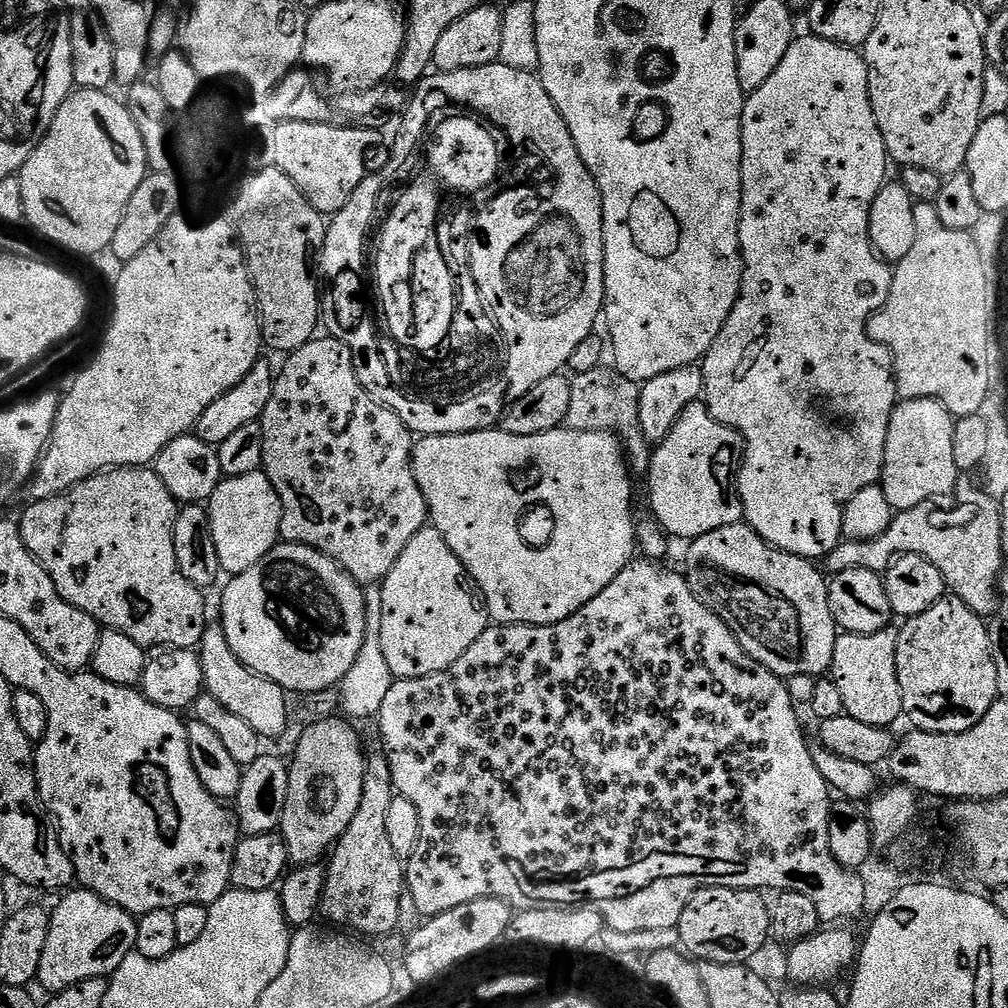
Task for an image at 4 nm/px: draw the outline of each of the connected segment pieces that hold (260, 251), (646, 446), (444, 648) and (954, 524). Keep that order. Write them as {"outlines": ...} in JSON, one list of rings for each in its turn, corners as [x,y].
{"outlines":[[[[278,167],[245,175],[245,180],[236,188],[228,204],[227,219],[231,220],[236,235],[248,261],[248,275],[256,291],[256,307],[260,310],[260,331],[265,349],[287,354],[306,346],[316,335],[316,324],[322,320],[322,288],[314,269],[324,245],[325,217],[320,215],[304,195],[282,174]]],[[[608,366],[595,368],[586,374],[575,374],[571,377],[571,381],[567,427],[579,432],[617,434],[622,439],[622,446],[630,457],[631,467],[635,471],[637,468],[640,474],[647,473],[653,449],[650,447],[650,441],[642,434],[642,426],[638,422],[640,384],[634,380],[627,380],[625,376]]],[[[425,526],[418,534],[414,534],[414,538],[410,538],[410,546],[402,550],[390,574],[382,581],[382,655],[386,658],[393,677],[397,680],[413,680],[438,674],[454,666],[454,662],[458,662],[458,658],[462,658],[462,654],[466,654],[466,650],[470,650],[474,642],[478,642],[478,638],[488,627],[488,606],[471,576],[454,550],[446,546],[446,538],[442,538],[436,528]]],[[[968,478],[961,479],[949,500],[944,498],[927,500],[905,512],[896,512],[888,529],[878,538],[873,540],[844,540],[826,557],[826,565],[828,564],[829,568],[827,571],[835,574],[842,570],[861,568],[883,574],[887,572],[897,556],[918,554],[924,556],[926,562],[934,562],[934,566],[938,566],[944,579],[945,589],[951,595],[957,596],[962,602],[966,602],[966,606],[970,606],[970,610],[974,610],[974,614],[985,618],[995,617],[997,615],[996,607],[1002,600],[998,589],[1000,587],[1000,574],[1004,568],[1000,512],[1001,505],[997,501],[992,500],[977,485],[975,488],[968,481]]]]}

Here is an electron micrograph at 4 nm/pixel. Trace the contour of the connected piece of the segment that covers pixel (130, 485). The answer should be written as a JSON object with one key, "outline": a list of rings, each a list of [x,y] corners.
{"outline":[[[151,467],[142,468],[113,468],[102,472],[98,476],[91,476],[90,479],[76,484],[61,496],[52,496],[49,500],[38,500],[29,503],[29,508],[25,510],[24,517],[19,517],[20,537],[24,540],[24,545],[30,550],[33,558],[48,571],[58,594],[66,602],[70,602],[78,610],[90,614],[104,628],[113,628],[126,638],[134,638],[134,642],[141,644],[145,650],[153,648],[186,648],[195,649],[203,637],[205,628],[210,623],[208,612],[204,609],[205,593],[196,588],[178,570],[178,558],[174,554],[174,526],[176,525],[176,514],[178,511],[178,501],[172,496],[170,490],[162,482],[157,472]]]}

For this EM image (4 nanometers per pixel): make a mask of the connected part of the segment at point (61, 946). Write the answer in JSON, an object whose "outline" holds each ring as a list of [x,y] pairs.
{"outline":[[[74,888],[67,891],[56,908],[51,911],[50,931],[46,938],[45,950],[42,950],[42,962],[38,966],[36,980],[38,984],[55,994],[74,986],[74,982],[82,982],[86,978],[111,977],[122,966],[122,962],[135,949],[137,940],[137,919],[128,911],[85,888]]]}

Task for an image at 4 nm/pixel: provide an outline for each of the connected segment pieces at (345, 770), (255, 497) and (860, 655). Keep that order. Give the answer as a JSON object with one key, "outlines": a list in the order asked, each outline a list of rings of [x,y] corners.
{"outlines":[[[[327,718],[317,719],[312,725],[313,728],[301,734],[296,753],[288,764],[290,790],[286,790],[286,810],[282,810],[282,822],[278,829],[286,842],[289,861],[296,866],[323,861],[335,849],[336,843],[346,834],[350,822],[354,822],[358,806],[362,806],[364,789],[366,751],[360,745],[359,734],[351,728],[352,724],[344,718]]],[[[263,470],[254,474],[229,476],[221,479],[220,484],[206,501],[210,534],[214,534],[214,550],[218,550],[221,573],[229,577],[250,570],[281,539],[280,523],[282,506],[270,478]]],[[[892,626],[874,634],[844,632],[837,635],[830,679],[842,693],[842,706],[847,716],[858,718],[858,722],[866,722],[866,726],[891,729],[892,723],[904,716],[902,690],[898,686],[896,665],[899,637],[899,631]]]]}

